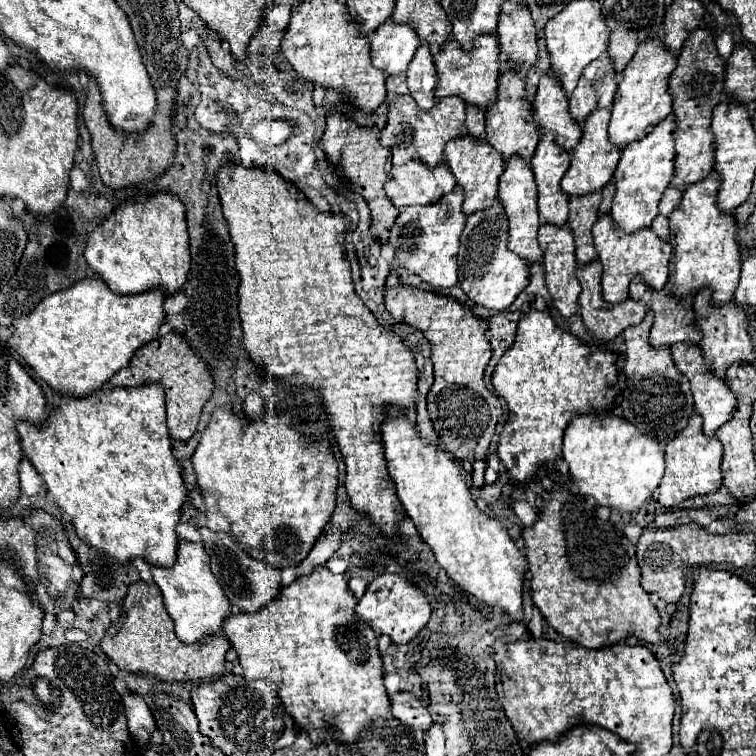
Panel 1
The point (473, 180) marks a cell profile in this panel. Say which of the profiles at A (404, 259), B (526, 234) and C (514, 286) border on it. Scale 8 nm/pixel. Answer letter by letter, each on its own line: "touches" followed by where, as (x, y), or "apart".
A: touches (463, 200)
B: touches (498, 180)
C: touches (481, 209)

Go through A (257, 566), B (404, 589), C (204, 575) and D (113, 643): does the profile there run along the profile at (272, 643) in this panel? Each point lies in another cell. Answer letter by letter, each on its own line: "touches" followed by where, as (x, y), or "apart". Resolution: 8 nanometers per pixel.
A: touches (261, 607)
B: touches (363, 621)
C: touches (224, 621)
D: touches (227, 638)

